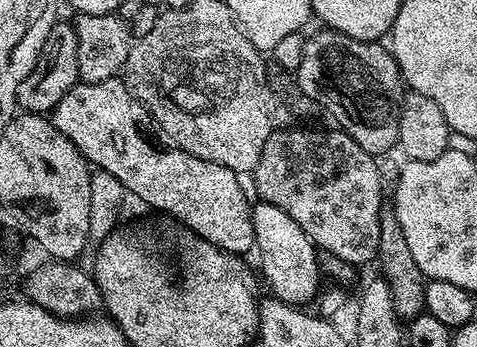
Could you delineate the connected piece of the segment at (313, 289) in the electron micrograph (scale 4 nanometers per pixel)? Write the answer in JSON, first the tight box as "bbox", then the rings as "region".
{"bbox":[251,203,321,307],"region":[[[259,203],[252,208],[251,218],[253,219],[253,235],[255,236],[255,249],[257,250],[257,254],[259,253],[259,265],[258,268],[261,270],[262,280],[265,282],[267,280],[267,285],[272,289],[270,291],[276,298],[279,298],[282,301],[287,302],[290,305],[303,307],[307,304],[306,301],[311,299],[314,300],[316,295],[320,292],[321,284],[319,285],[319,257],[320,254],[317,252],[314,243],[311,242],[308,236],[305,235],[305,231],[301,231],[295,223],[293,223],[293,219],[289,219],[289,215],[285,215],[285,211],[281,211],[281,207],[273,207],[272,205],[268,205],[266,203]]]}

